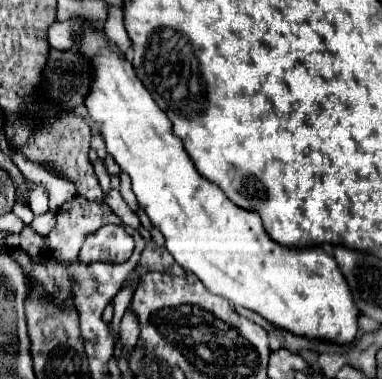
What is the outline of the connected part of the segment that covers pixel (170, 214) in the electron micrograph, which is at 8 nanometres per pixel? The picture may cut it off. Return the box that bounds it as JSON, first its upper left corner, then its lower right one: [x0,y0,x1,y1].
[79,24,361,344]

